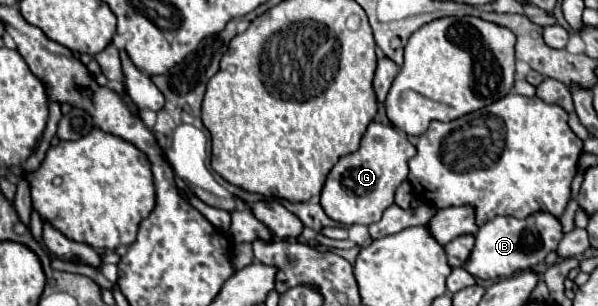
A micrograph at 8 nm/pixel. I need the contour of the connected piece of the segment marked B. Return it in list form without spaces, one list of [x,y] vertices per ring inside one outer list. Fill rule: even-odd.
[[[539,211],[533,213],[525,219],[517,217],[495,217],[487,221],[475,235],[475,249],[465,265],[465,269],[473,277],[481,279],[497,279],[497,277],[511,277],[513,273],[525,271],[535,267],[545,259],[549,251],[555,251],[559,241],[563,239],[563,227],[561,219],[547,213]]]

